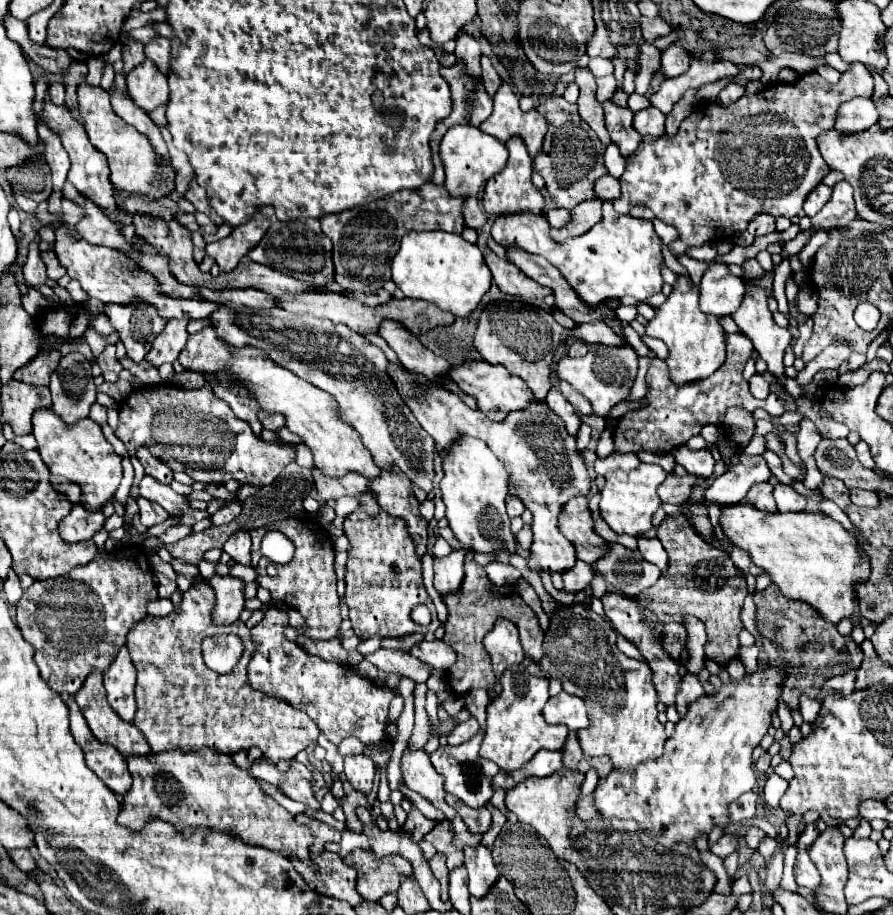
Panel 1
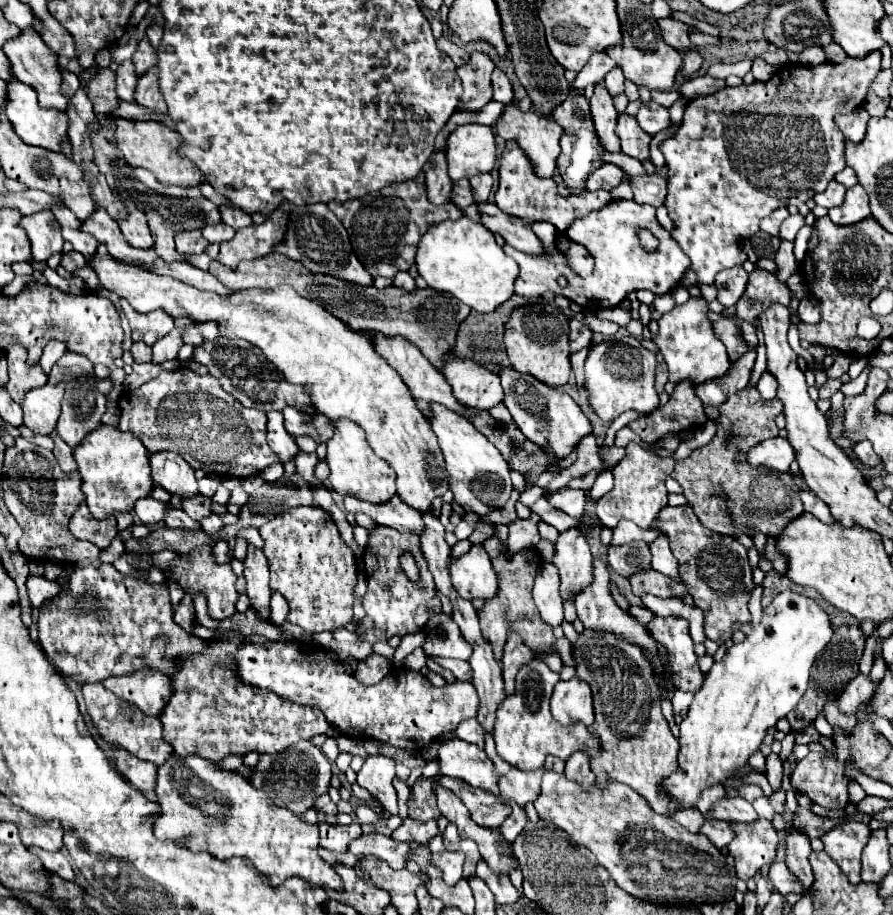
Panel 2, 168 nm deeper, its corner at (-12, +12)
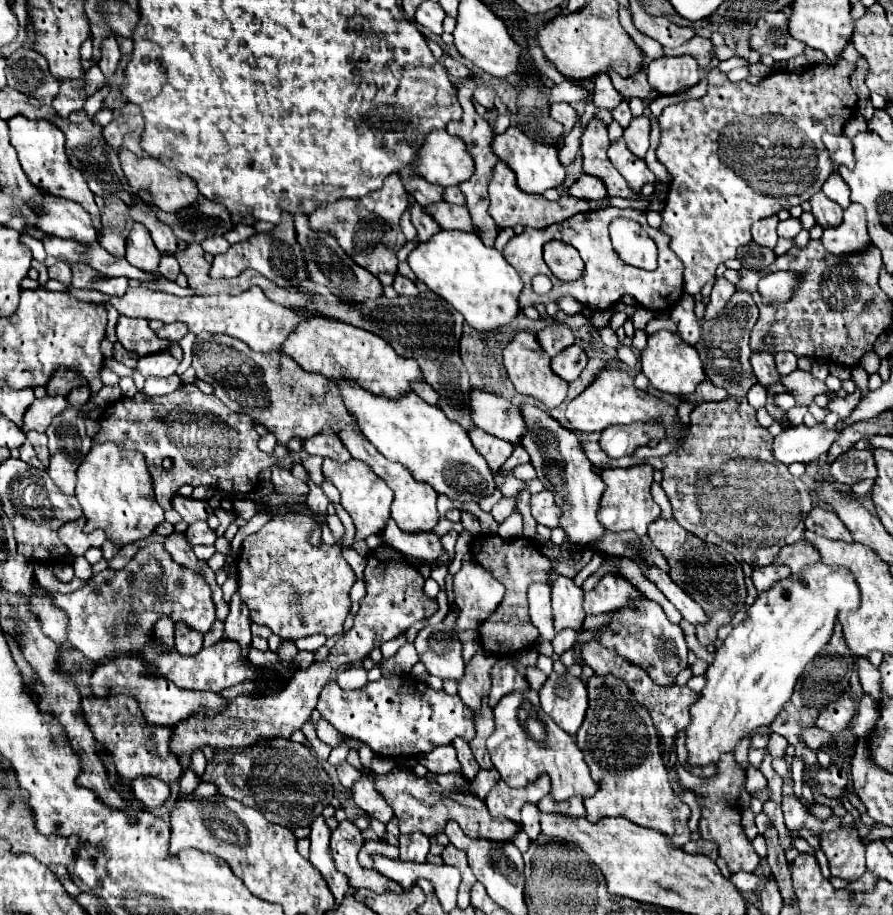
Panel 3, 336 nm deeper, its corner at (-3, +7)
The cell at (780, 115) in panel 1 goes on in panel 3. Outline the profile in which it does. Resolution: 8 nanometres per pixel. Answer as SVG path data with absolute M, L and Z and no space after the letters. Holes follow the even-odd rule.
M841 61L835 67L809 67L801 75L779 71L765 77L761 85L751 85L749 81L729 81L725 73L711 69L705 97L681 101L663 109L659 115L661 143L657 147L657 159L673 175L673 181L669 185L665 209L661 211L661 231L671 237L673 253L685 265L685 293L697 295L701 287L715 277L717 265L733 259L737 247L751 241L753 221L801 205L821 191L831 175L829 155L825 155L821 135L825 131L839 135L841 127L855 111L857 93L849 85L851 73L853 65Z

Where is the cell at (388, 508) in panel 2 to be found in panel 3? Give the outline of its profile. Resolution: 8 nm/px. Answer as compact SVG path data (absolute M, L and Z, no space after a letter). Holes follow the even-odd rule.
M391 519L389 527L383 531L383 541L405 557L415 557L425 565L435 563L443 555L443 547L437 535L405 535L405 531L401 531Z

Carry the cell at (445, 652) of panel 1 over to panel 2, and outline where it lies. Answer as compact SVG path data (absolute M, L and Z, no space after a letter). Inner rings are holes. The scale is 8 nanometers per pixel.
M440 624L434 632L426 636L424 652L428 656L442 656L442 658L470 658L470 644L462 638L462 632L456 624Z

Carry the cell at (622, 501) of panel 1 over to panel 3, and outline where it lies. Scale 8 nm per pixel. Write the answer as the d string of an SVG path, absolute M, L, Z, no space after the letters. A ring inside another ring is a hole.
M645 463L629 469L605 469L601 473L601 479L607 489L601 497L601 511L597 513L599 523L607 531L635 531L637 535L645 535L649 523L653 523L661 513L659 505L651 497L653 467Z

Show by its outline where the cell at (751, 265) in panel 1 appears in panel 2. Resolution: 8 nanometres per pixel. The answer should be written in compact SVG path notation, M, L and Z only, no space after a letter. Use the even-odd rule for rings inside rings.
M754 266L754 270L750 272L746 292L738 300L736 314L752 324L770 302L782 302L784 306L790 306L790 290L786 284L778 280L774 272Z

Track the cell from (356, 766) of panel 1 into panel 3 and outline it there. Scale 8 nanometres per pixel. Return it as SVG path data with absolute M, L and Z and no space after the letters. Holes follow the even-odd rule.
M365 771L361 781L353 787L353 799L361 811L387 825L393 819L393 809L385 803L385 799L381 799L381 795L377 795L377 791L373 791L373 779L375 775Z

